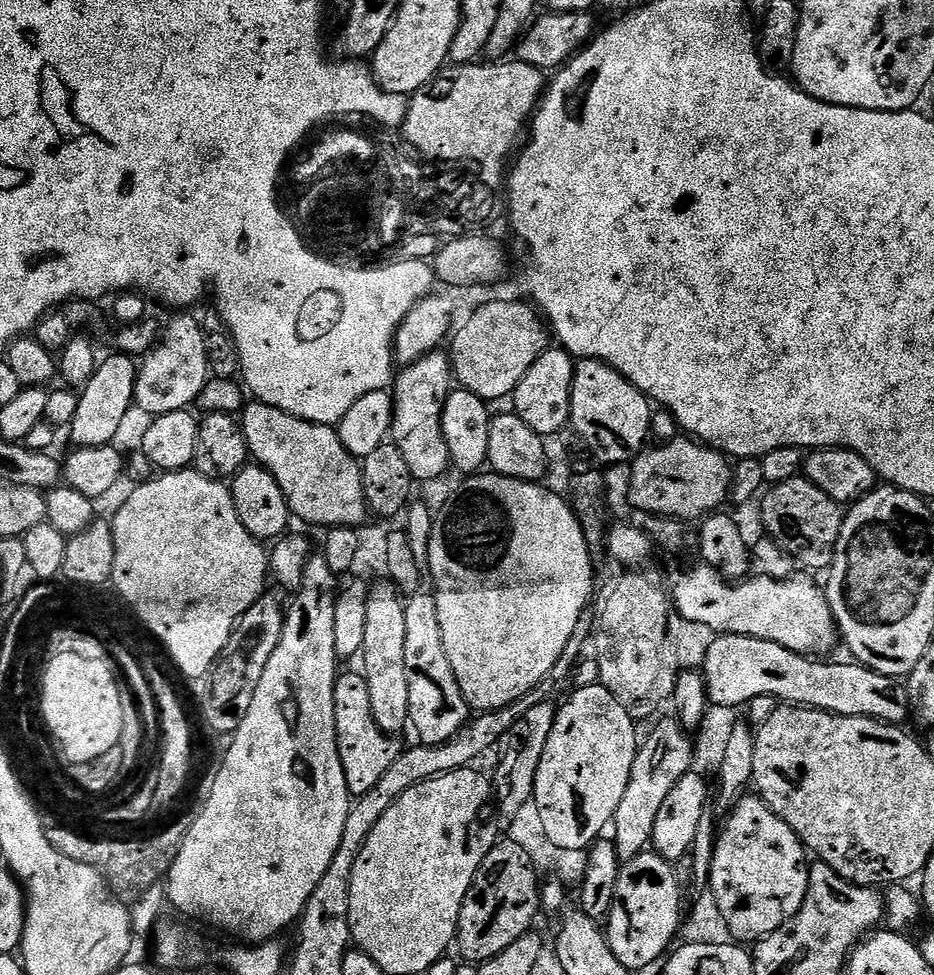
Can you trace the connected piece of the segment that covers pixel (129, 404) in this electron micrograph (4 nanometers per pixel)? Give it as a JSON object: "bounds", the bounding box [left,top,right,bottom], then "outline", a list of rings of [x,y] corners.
{"bounds":[70,354,138,448],"outline":[[[113,354],[99,361],[96,371],[87,385],[79,393],[77,413],[70,425],[73,445],[76,448],[97,448],[115,441],[128,411],[134,408],[134,393],[136,391],[136,373],[138,364],[131,355]]]}

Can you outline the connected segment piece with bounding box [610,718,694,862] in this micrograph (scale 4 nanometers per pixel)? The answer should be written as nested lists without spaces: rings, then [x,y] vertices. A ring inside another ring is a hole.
[[[672,718],[662,721],[645,740],[643,737],[642,743],[636,749],[630,782],[626,782],[626,794],[622,794],[622,802],[618,802],[618,810],[610,825],[621,862],[633,860],[638,858],[638,854],[649,851],[654,822],[662,811],[662,802],[666,802],[670,790],[678,786],[682,777],[692,771],[693,751],[693,737],[685,731],[683,725]]]

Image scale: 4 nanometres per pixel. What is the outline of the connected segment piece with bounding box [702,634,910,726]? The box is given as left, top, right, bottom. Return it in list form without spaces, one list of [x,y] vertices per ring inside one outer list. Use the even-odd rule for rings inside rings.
[[[717,635],[710,646],[702,665],[709,701],[713,705],[739,709],[748,706],[752,700],[762,695],[775,696],[778,701],[788,706],[816,708],[820,712],[833,712],[836,716],[865,716],[875,720],[885,720],[888,724],[903,725],[904,719],[910,716],[908,689],[903,683],[891,676],[883,676],[863,664],[824,664],[823,659],[803,656],[794,650],[786,650],[786,646],[778,646],[778,642],[770,642],[753,636]]]

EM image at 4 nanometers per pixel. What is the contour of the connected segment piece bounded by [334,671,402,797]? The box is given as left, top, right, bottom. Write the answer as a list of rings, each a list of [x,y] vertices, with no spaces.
[[[341,671],[336,677],[334,686],[334,722],[338,738],[338,754],[342,758],[342,770],[346,774],[346,786],[353,797],[366,794],[378,786],[378,778],[390,770],[394,760],[400,756],[402,744],[384,732],[374,722],[370,714],[370,690],[359,671]]]

